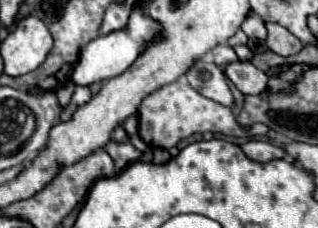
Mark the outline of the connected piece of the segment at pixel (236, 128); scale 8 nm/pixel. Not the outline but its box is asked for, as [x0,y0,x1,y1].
[139,79,265,149]

